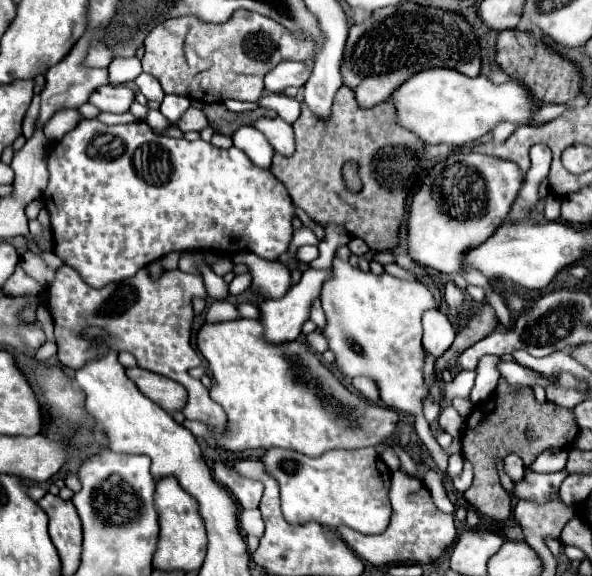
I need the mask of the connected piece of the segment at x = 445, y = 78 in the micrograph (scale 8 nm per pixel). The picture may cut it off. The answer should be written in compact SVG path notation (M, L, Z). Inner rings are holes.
M429 68L413 74L409 80L405 80L405 84L401 84L393 92L393 96L387 98L387 102L393 102L397 110L397 124L401 124L401 128L407 128L409 132L417 134L425 144L451 144L451 146L475 142L479 136L487 134L497 122L529 124L531 112L541 106L531 100L527 88L521 82L509 80L505 84L491 84L485 76L469 78L449 68Z

